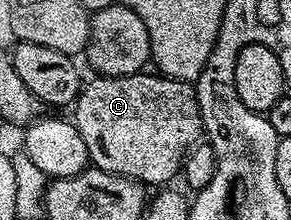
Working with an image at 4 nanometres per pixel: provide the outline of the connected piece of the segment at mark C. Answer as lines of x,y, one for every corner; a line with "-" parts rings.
138,73
136,75
103,75
93,77
81,88
81,94
72,104
72,122
77,124
87,145
89,162
96,170
106,171
112,175
122,175
136,183
165,185
168,179
178,178
185,158
191,148
202,138
201,114
197,104
194,84
160,73

